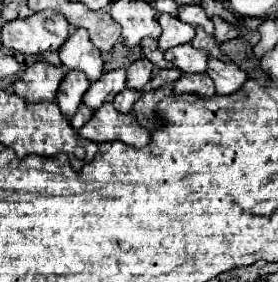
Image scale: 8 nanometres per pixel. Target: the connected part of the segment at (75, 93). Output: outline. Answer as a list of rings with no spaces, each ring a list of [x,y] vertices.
[[[69,71],[63,77],[63,83],[57,91],[57,105],[65,117],[71,119],[71,115],[75,115],[75,111],[81,105],[81,99],[83,99],[85,91],[89,89],[89,85],[91,83],[83,75],[83,71]]]

